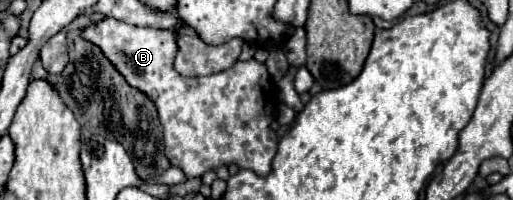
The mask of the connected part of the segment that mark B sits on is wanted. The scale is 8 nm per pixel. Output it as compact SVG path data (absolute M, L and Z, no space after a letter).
M107 18L85 28L83 38L97 44L125 80L155 102L163 126L165 154L171 166L179 168L187 180L201 178L207 170L233 162L259 176L271 172L277 136L269 126L277 106L277 90L265 64L257 60L235 62L229 70L187 78L173 68L177 44L171 30L139 28Z

